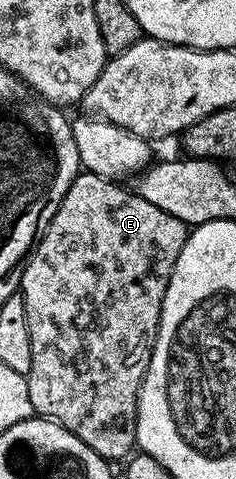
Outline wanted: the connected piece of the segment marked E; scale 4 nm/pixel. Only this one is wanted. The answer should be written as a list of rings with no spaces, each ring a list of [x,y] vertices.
[[[78,173],[75,181],[71,181],[55,217],[51,217],[44,224],[43,234],[26,258],[19,288],[23,305],[27,305],[27,329],[31,329],[31,369],[27,378],[34,412],[40,418],[52,419],[54,423],[63,425],[63,429],[75,433],[75,437],[79,437],[83,445],[95,449],[95,453],[99,453],[106,461],[121,458],[124,460],[134,450],[137,441],[135,425],[139,389],[149,368],[153,342],[157,340],[163,297],[167,293],[167,285],[171,281],[175,261],[179,261],[179,253],[183,253],[183,245],[190,232],[190,228],[183,221],[179,221],[179,217],[171,217],[171,213],[163,213],[163,209],[151,205],[151,201],[143,201],[143,197],[139,197],[136,190],[129,188],[128,191],[127,188],[120,187],[121,185],[120,182],[104,179],[101,175]]]

